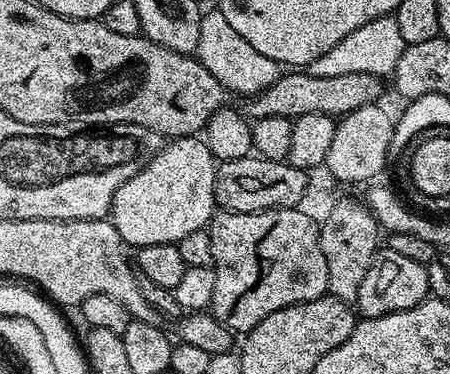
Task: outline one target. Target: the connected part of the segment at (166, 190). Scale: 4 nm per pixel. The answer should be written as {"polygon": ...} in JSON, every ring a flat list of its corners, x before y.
{"polygon":[[195,135,168,140,163,150,113,195,109,220,117,227,124,246,173,245,192,231,207,229,217,212,216,168,206,140]]}

